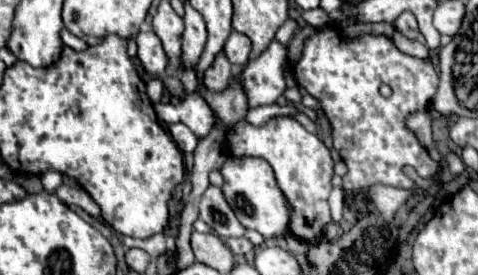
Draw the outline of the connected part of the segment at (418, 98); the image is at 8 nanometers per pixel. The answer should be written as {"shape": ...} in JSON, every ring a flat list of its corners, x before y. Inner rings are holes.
{"shape":[[327,24,327,28,315,32,313,36,309,36,309,38,305,40,303,54,301,54,299,62,297,62,295,68,293,68,293,76,295,76,295,80,297,80,297,84,299,84,301,88,305,88,311,96,315,96,315,98,321,102,321,108,323,108,323,112,325,112,325,116,327,116,327,120,329,120,329,124,331,124,333,148,341,154,343,162,347,164,347,174,343,176,343,188,345,188,345,190,369,190,369,188,375,186,375,184,383,184,383,186,393,186,393,188,411,190,413,194,423,194,423,192,435,188,435,186,441,182,441,172,443,172,441,162,435,162,435,160,429,156,429,152,425,150,425,146,419,142,417,134,415,134,413,130,407,128,407,116,413,114,413,112,427,110,427,104,429,104,431,98,435,96,435,90,437,90,437,84,439,84,439,74,437,74,437,70,435,70,431,58,415,58,415,56,403,54,403,52,393,44,393,40,387,38,387,36,383,36,383,34,363,34,363,36,357,36,357,38,347,38,347,36,341,32,341,28,339,28,337,24],[381,84,387,84,387,86,391,88,391,94,389,94,389,96,383,96,383,94,381,94],[405,164,413,166,421,178,429,178,429,180,433,180,433,184,431,184,427,190,419,190,419,188,415,188,415,182,403,174,403,166,405,166]]}

